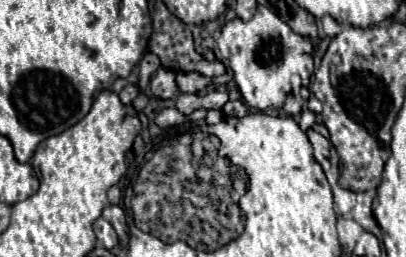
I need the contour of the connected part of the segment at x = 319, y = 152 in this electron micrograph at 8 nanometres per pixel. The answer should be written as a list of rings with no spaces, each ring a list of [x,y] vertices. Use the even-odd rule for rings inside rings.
[[[310,128],[306,134],[308,134],[310,144],[312,144],[312,148],[314,148],[314,158],[322,164],[324,172],[328,174],[328,172],[330,172],[330,160],[328,160],[328,156],[330,156],[330,148],[332,148],[330,140],[324,138],[320,132],[316,132],[316,130],[312,130],[312,128]]]

